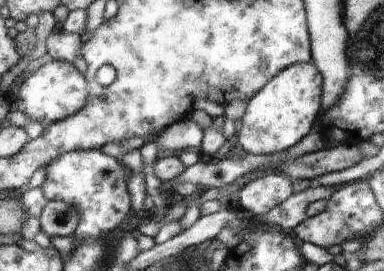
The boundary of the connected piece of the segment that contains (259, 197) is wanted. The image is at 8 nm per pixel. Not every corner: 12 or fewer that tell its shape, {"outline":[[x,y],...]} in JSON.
{"outline":[[281,173],[239,188],[239,204],[251,217],[267,214],[293,194]]}

